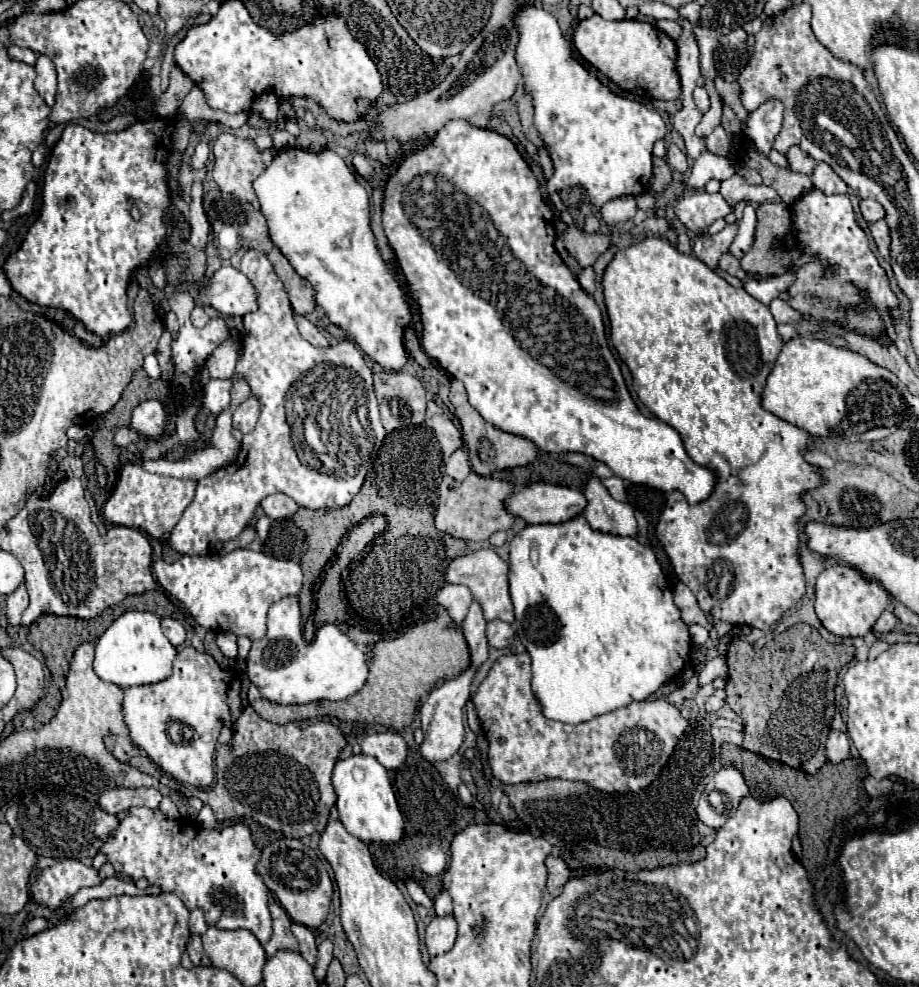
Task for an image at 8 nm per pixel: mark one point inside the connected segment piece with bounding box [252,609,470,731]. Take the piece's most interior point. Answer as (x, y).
(403, 670)

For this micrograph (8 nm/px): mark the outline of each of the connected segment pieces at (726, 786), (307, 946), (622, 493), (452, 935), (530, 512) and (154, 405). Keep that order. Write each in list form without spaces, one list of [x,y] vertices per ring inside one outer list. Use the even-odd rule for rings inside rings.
[[[722,767],[712,779],[710,789],[718,789],[722,795],[726,795],[730,799],[732,811],[736,811],[736,805],[748,795],[746,781],[736,767]]]
[[[292,923],[290,929],[292,929],[292,935],[294,935],[296,941],[298,941],[300,955],[302,955],[310,965],[314,965],[314,963],[316,963],[316,941],[314,941],[312,931],[310,931],[306,925],[300,925],[300,923]]]
[[[612,475],[612,477],[604,479],[602,483],[604,483],[604,487],[610,491],[610,495],[612,495],[614,499],[618,499],[618,501],[626,501],[626,489],[624,489],[624,481],[622,481],[620,477]]]
[[[452,915],[450,917],[434,917],[432,923],[426,927],[424,943],[432,957],[450,951],[454,941],[456,941],[456,919]]]
[[[534,483],[508,499],[508,511],[526,523],[564,523],[584,513],[588,505],[582,489]]]
[[[158,399],[144,401],[134,409],[132,429],[144,437],[160,439],[166,423],[168,423],[168,407]]]

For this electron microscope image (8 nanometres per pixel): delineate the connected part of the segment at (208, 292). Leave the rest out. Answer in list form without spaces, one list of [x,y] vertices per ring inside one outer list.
[[[226,265],[214,277],[192,287],[192,295],[200,297],[204,305],[214,307],[220,315],[246,315],[258,309],[256,287],[248,277]]]

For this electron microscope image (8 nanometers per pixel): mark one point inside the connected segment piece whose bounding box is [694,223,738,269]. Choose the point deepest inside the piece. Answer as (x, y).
(708, 249)

